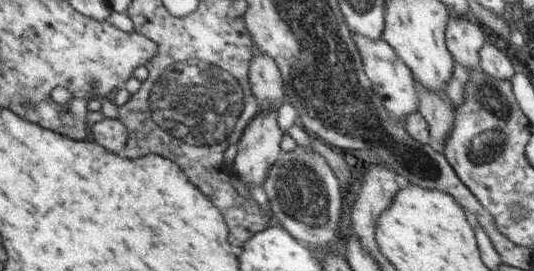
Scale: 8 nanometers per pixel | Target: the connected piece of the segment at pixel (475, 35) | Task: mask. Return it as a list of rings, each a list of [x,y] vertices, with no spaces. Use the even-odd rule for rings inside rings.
[[[472,17],[450,18],[446,28],[446,44],[455,61],[466,69],[480,66],[479,50],[487,41],[486,34]]]

